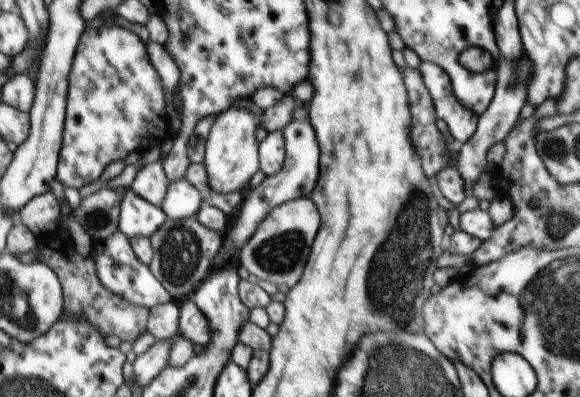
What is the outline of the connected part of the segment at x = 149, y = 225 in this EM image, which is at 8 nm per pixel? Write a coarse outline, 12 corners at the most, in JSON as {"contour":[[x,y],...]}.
{"contour":[[127,188],[118,231],[150,238],[167,216]]}

